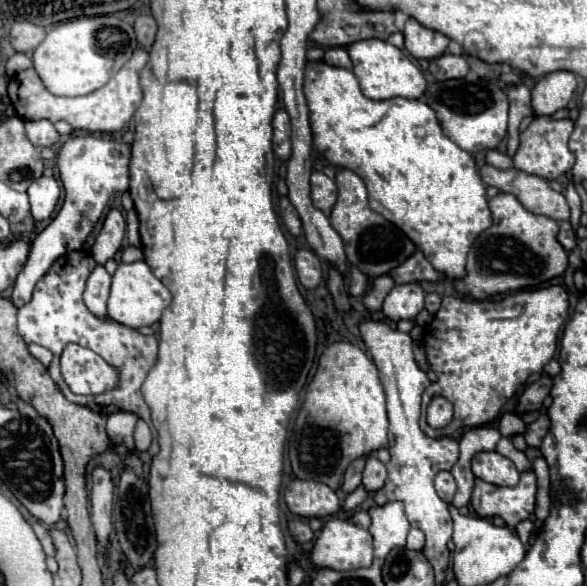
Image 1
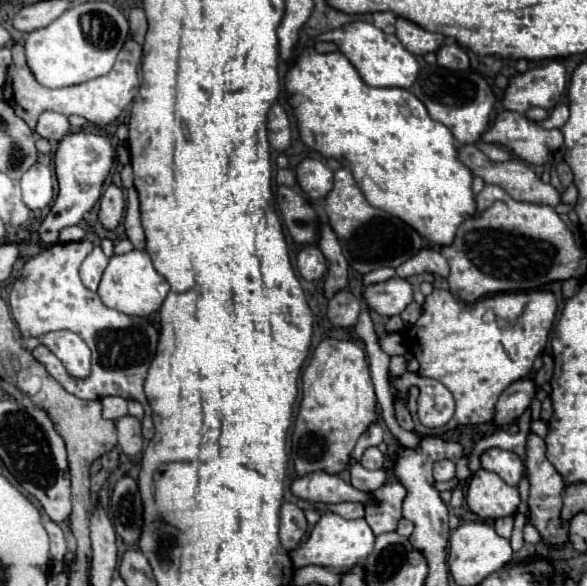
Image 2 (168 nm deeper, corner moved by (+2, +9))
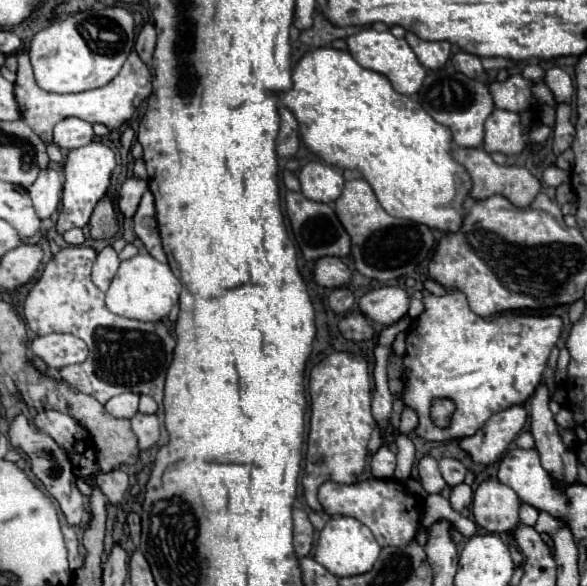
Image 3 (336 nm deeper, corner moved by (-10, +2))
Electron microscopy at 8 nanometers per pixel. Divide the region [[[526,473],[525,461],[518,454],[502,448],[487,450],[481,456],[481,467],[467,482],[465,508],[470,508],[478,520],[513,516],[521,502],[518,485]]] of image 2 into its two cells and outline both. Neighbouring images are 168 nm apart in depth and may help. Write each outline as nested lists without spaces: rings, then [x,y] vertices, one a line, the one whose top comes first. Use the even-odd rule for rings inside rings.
[[[491,448],[482,454],[481,467],[498,474],[508,485],[518,487],[526,476],[525,461],[518,454],[502,448]]]
[[[480,467],[467,482],[465,508],[470,508],[478,520],[497,519],[513,516],[521,502],[518,487],[510,486],[498,474]]]

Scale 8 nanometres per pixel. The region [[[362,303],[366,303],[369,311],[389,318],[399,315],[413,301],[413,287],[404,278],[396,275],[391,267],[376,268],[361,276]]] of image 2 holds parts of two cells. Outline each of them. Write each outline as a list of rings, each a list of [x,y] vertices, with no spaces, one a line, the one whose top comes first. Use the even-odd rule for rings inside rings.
[[[391,267],[376,268],[376,270],[372,270],[361,276],[361,280],[364,280],[361,283],[361,286],[365,287],[369,286],[369,284],[377,284],[393,277],[397,277],[395,268]]]
[[[393,277],[384,282],[369,284],[361,288],[359,294],[362,303],[366,303],[369,311],[389,318],[399,315],[413,301],[413,287],[404,278]]]

